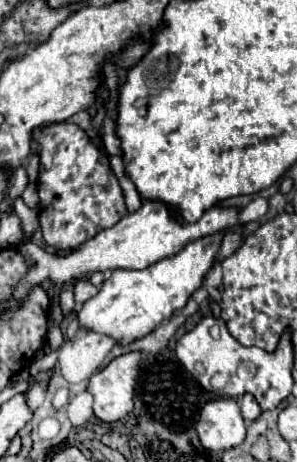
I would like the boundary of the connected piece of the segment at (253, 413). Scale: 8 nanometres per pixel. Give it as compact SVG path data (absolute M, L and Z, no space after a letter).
M245 393L239 403L241 403L241 413L243 413L243 417L245 417L247 421L253 421L253 419L257 419L257 417L261 415L259 403L255 401L255 397L253 397L251 393Z

